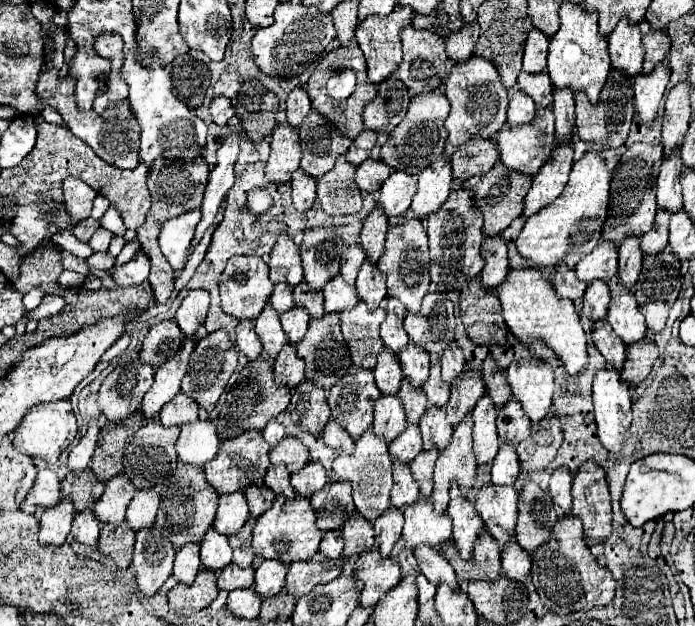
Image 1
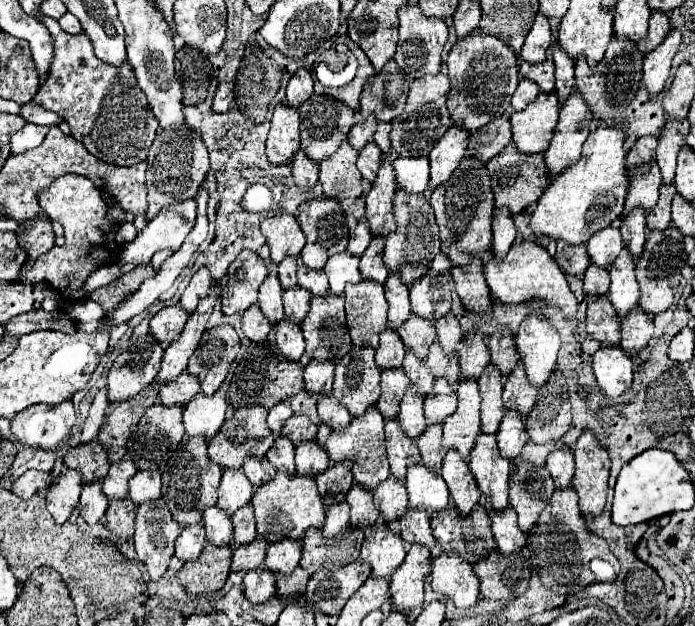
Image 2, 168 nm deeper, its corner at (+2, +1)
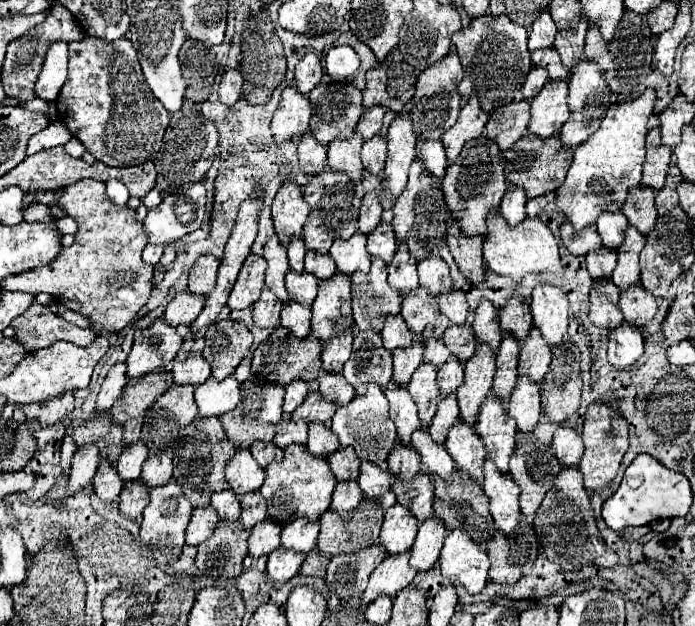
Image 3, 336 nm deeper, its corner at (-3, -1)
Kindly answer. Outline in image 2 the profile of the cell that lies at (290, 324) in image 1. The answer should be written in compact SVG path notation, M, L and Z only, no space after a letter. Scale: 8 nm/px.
M294 287L290 291L284 291L284 311L286 317L294 323L302 323L302 319L308 315L308 305L310 305L310 291L304 287Z

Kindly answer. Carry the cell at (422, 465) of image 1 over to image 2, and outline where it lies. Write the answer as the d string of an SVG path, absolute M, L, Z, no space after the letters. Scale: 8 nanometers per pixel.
M432 423L430 427L426 427L424 433L416 439L416 445L420 449L422 463L428 469L438 471L442 461L442 423Z

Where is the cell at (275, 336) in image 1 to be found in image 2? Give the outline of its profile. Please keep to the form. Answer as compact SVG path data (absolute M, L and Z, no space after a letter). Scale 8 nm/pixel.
M268 269L268 277L264 279L260 287L260 297L258 297L262 313L268 315L270 323L278 323L284 317L282 309L282 287L278 283L278 273L276 269Z

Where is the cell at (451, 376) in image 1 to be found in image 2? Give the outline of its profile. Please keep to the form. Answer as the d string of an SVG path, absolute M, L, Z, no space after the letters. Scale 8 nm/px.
M450 313L450 315L444 315L442 319L438 319L434 323L436 327L436 333L438 333L438 339L440 339L440 345L446 353L452 353L454 349L458 349L460 341L462 341L462 329L460 329L460 323L458 319Z

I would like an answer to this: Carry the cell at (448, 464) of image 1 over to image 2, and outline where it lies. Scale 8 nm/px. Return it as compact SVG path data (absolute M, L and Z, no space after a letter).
M476 379L458 381L458 407L444 423L444 449L458 449L466 459L480 435L480 387Z

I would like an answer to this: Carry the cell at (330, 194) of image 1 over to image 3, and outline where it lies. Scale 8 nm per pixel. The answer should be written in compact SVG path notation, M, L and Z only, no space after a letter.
M353 133L349 139L331 141L329 153L327 153L327 161L329 161L327 167L349 175L351 181L355 183L363 175L363 165L359 157L361 145L363 145L363 139L359 137L359 133Z

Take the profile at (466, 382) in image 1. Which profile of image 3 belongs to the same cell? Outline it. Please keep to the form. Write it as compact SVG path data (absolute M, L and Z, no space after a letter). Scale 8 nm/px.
M481 301L475 309L473 321L475 339L479 345L489 345L491 349L499 349L503 333L499 329L499 311L489 301Z

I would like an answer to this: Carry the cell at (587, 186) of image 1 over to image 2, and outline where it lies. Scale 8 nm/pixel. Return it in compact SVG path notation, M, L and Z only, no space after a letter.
M622 125L598 127L592 131L584 143L580 161L556 175L544 195L538 199L538 207L530 215L530 227L542 235L548 235L550 239L564 239L570 245L580 245L586 243L596 231L618 219L630 187L624 139L626 135Z

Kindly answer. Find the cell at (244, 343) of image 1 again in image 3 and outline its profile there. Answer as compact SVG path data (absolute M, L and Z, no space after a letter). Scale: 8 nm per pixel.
M263 289L259 301L253 305L253 325L261 329L275 327L279 323L281 309L283 309L283 303L269 289Z

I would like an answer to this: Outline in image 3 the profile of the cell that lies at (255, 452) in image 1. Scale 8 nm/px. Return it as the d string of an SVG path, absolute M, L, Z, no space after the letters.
M251 375L243 385L241 385L241 399L239 405L221 417L221 425L227 433L227 439L237 447L237 449L249 449L255 441L271 443L275 437L275 427L281 421L281 405L283 405L283 395L285 389L279 389L277 385L267 385L265 381L259 381L259 377Z

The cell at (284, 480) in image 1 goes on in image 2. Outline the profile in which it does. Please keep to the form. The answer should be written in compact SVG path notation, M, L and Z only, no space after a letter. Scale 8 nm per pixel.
M282 435L280 437L276 437L276 441L274 441L274 445L270 447L270 451L266 453L266 459L276 467L276 469L280 469L280 467L286 467L290 473L294 473L296 471L296 467L294 467L294 443L290 441L290 439L284 439Z

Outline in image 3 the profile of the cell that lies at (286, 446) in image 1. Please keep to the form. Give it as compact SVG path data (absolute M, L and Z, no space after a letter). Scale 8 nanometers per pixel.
M311 393L303 401L303 405L299 409L295 409L295 413L291 415L291 421L307 421L307 423L317 421L317 423L327 423L335 415L335 409L337 407L331 405L331 401L323 399L319 393Z

